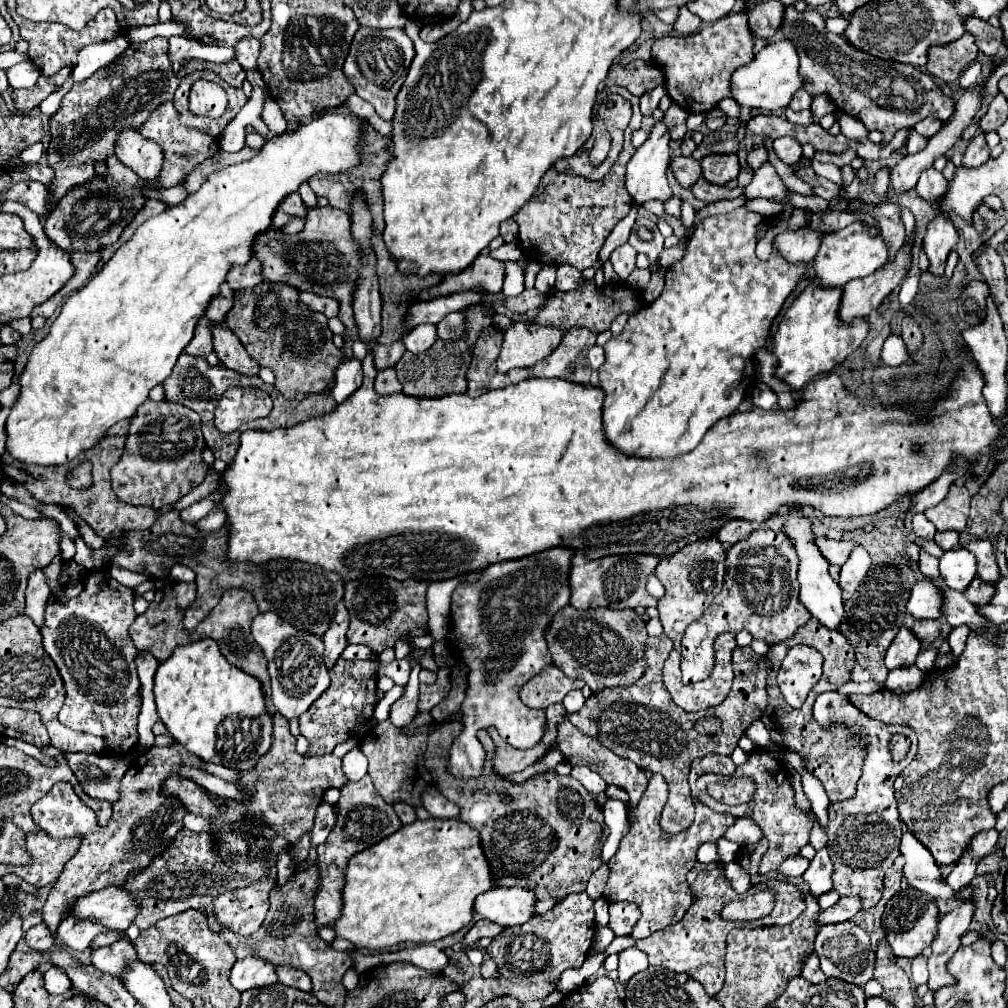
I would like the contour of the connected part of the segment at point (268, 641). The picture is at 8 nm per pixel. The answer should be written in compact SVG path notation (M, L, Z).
M265 612L253 618L251 634L269 662L271 700L275 710L287 720L299 718L331 684L329 668L325 668L323 662L323 638L293 628L275 612Z

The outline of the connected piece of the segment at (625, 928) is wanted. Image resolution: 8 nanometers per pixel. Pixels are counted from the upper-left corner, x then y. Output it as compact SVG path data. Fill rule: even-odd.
M615 902L609 906L609 928L617 934L617 936L629 936L633 932L633 926L639 920L639 908L637 904L631 902Z

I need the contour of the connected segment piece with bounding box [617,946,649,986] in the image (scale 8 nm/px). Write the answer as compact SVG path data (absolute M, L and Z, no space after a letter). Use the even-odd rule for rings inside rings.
M629 948L629 950L621 950L619 952L619 968L617 968L617 974L619 974L619 982L625 986L631 976L635 976L637 972L645 970L649 964L647 964L647 956L639 950L639 948Z

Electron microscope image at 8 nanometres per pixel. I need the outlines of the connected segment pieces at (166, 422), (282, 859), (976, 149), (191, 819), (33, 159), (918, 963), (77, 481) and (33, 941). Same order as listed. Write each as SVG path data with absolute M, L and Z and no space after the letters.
M145 400L131 420L125 452L119 464L111 468L113 490L121 502L159 510L167 504L175 504L203 482L209 468L201 458L205 440L197 412L167 400Z
M281 852L281 854L279 854L279 858L277 858L277 872L279 872L279 874L277 874L277 878L279 878L279 884L287 882L287 878L291 876L291 872L293 872L291 864L293 864L291 854L289 854L289 852Z
M977 134L967 150L965 150L965 158L963 158L963 164L967 164L967 168L979 168L981 164L985 164L989 160L989 148L987 148L987 142L985 142L985 134Z
M187 812L183 818L183 825L185 828L197 833L208 832L213 828L213 820Z
M33 144L33 146L29 146L27 150L23 150L19 158L21 158L25 164L37 164L39 158L41 158L41 154L43 154L43 144Z
M917 956L913 962L911 962L911 982L915 986L921 986L927 982L927 958L925 956Z
M81 462L79 468L71 470L69 476L67 476L67 484L69 484L71 488L77 488L77 490L91 488L91 486L93 486L93 478L91 478L91 464L89 464L89 462Z
M45 924L31 926L25 932L25 942L35 952L47 952L47 950L53 948L53 936L51 936L51 932L49 932L49 928Z

